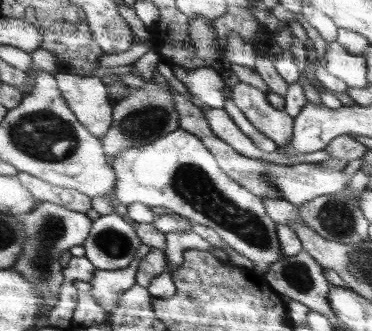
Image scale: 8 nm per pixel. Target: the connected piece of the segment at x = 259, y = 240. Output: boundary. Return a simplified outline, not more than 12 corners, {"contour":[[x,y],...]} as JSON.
{"contour":[[182,127],[112,159],[115,202],[214,230],[256,274],[282,262],[262,198]]}

